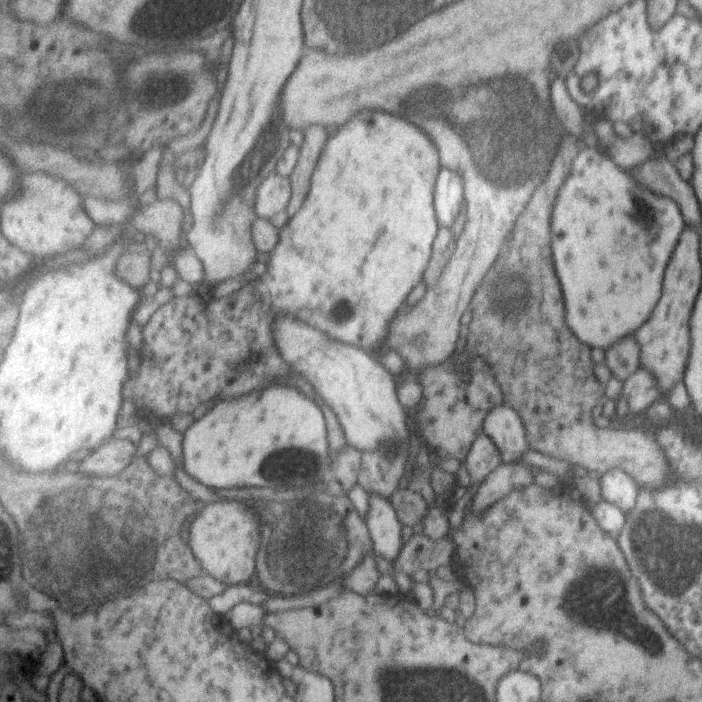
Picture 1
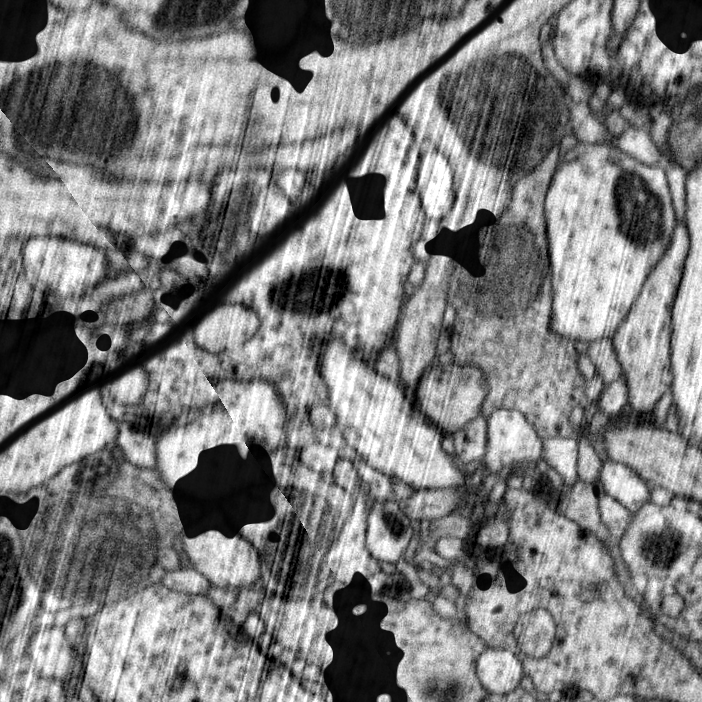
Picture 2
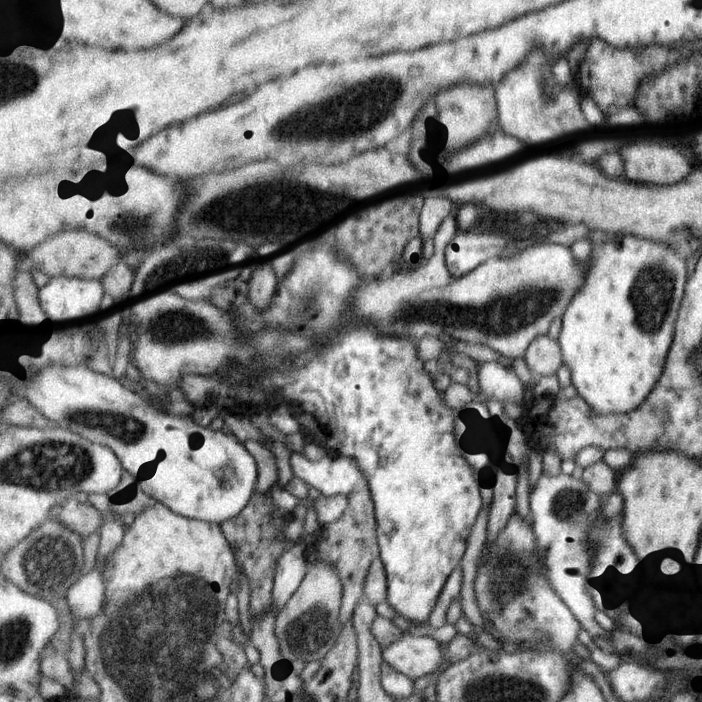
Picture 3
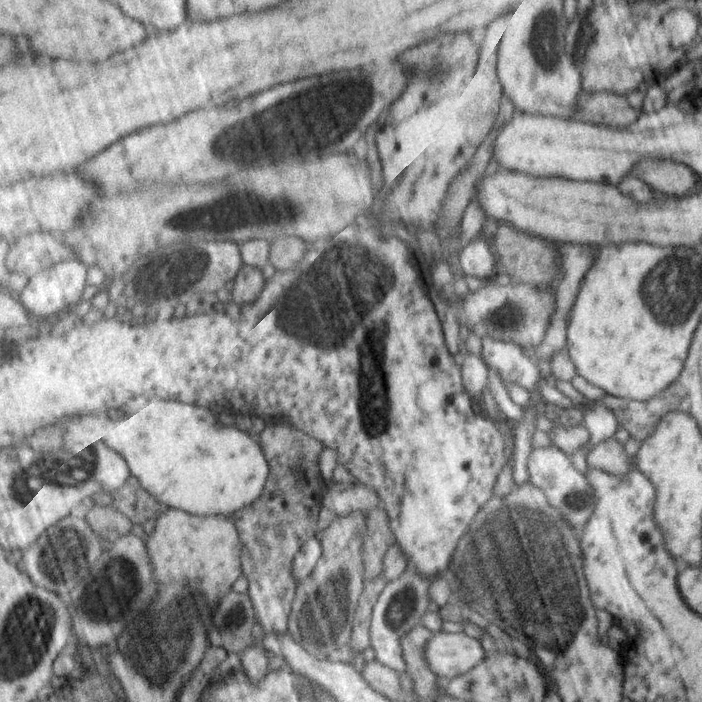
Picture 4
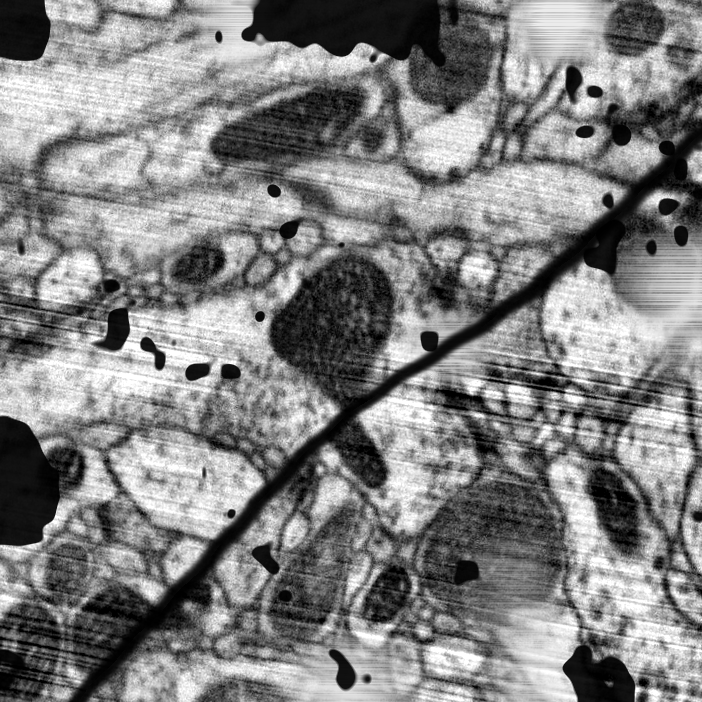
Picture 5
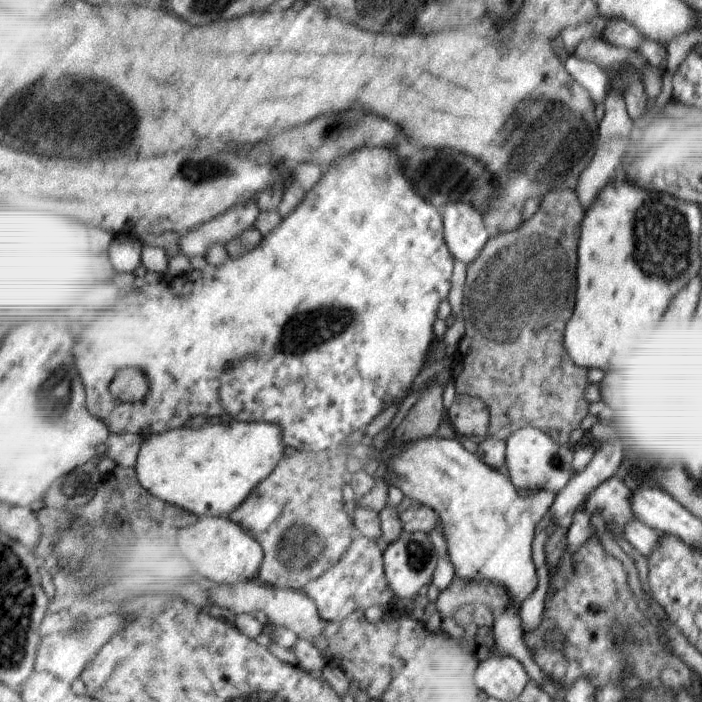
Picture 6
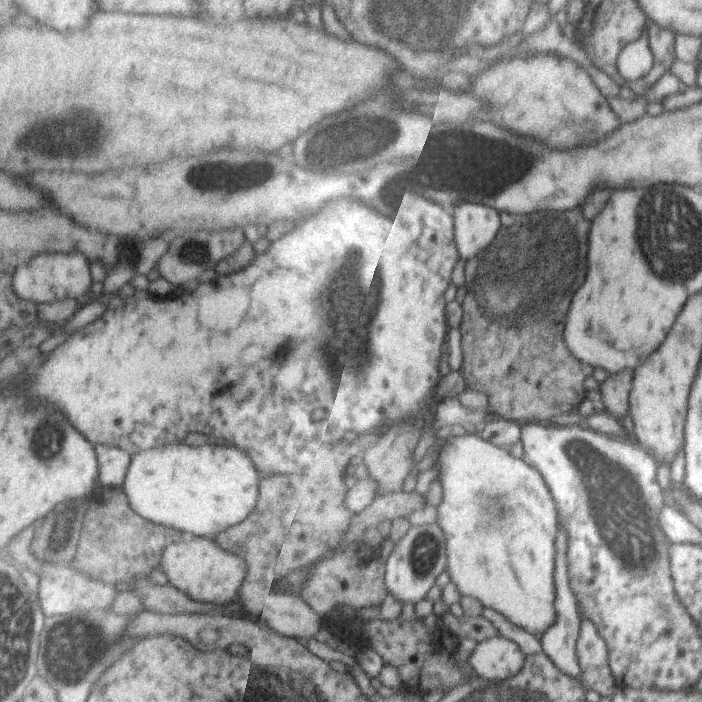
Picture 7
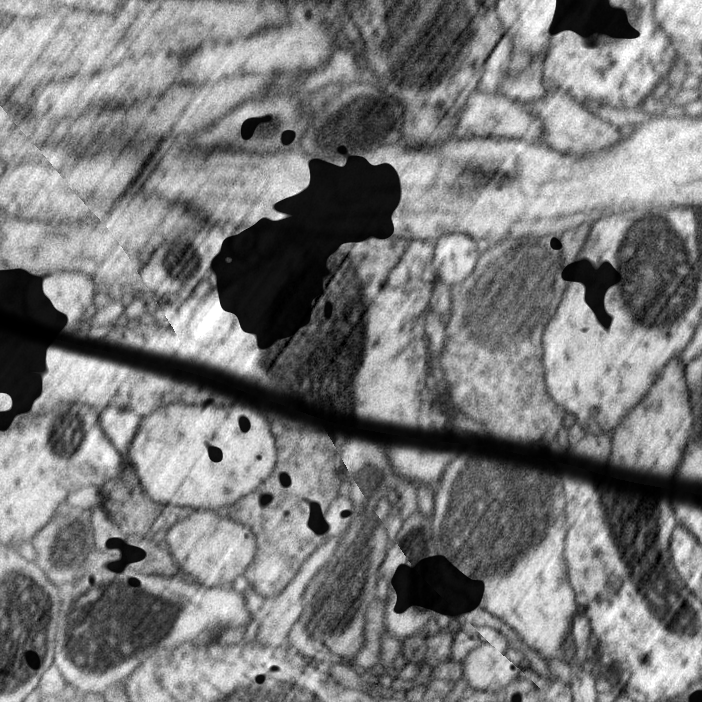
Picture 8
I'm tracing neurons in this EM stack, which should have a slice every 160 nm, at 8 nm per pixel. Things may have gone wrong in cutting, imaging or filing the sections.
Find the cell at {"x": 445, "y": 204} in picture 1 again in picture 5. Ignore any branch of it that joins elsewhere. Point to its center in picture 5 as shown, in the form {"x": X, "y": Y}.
{"x": 479, "y": 270}

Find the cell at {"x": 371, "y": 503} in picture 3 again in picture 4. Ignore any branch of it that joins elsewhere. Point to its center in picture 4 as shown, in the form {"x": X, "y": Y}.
{"x": 381, "y": 538}

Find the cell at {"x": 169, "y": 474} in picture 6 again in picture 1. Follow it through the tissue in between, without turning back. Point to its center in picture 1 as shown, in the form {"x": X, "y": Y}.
{"x": 278, "y": 438}

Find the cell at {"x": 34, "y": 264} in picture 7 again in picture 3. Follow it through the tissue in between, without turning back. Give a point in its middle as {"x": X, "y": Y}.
{"x": 69, "y": 302}

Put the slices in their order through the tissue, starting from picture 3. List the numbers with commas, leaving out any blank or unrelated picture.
3, 4, 5, 8, 7, 6, 2, 1

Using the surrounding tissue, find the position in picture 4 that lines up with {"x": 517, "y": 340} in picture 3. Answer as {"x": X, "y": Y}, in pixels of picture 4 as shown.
{"x": 532, "y": 341}

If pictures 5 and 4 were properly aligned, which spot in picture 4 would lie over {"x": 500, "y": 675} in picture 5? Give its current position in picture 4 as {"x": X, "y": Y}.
{"x": 518, "y": 672}

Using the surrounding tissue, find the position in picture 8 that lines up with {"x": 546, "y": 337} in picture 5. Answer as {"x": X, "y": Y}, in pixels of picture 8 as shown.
{"x": 545, "y": 371}

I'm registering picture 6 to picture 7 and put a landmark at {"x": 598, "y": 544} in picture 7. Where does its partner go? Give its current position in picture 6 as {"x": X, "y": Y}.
{"x": 593, "y": 560}

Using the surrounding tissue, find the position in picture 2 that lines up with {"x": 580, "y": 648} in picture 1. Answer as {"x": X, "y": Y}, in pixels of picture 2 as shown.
{"x": 569, "y": 634}

